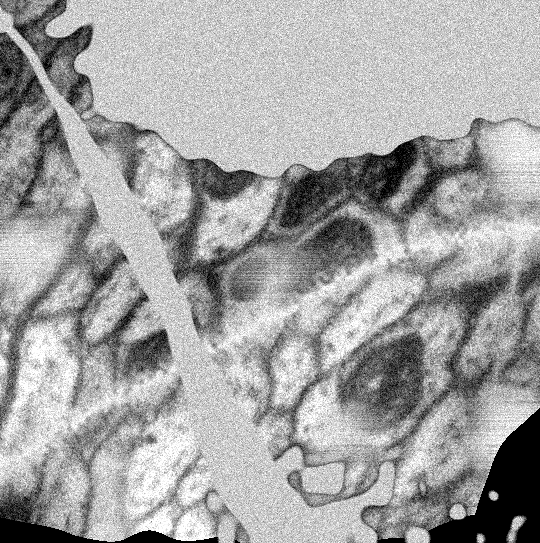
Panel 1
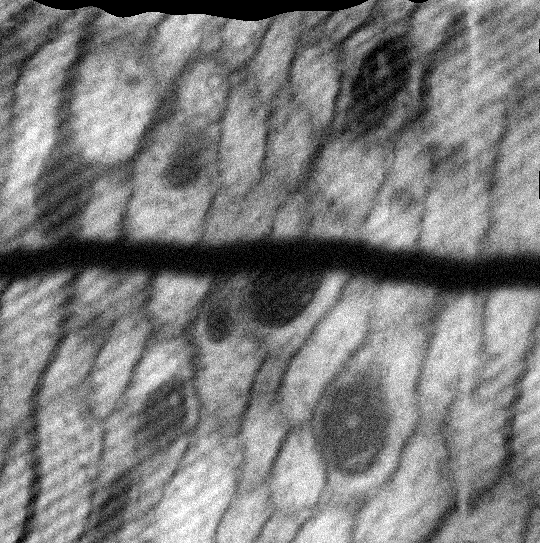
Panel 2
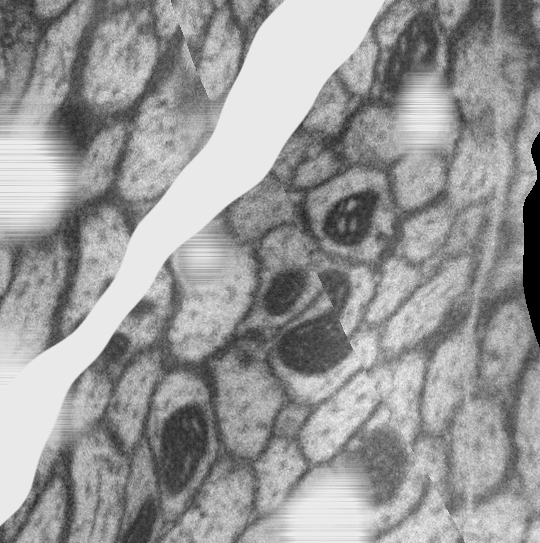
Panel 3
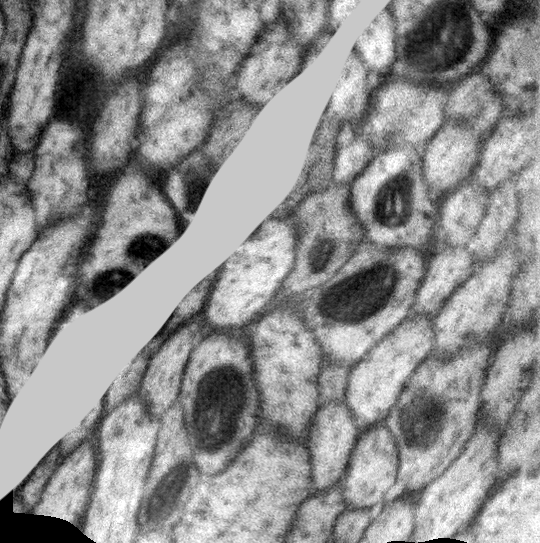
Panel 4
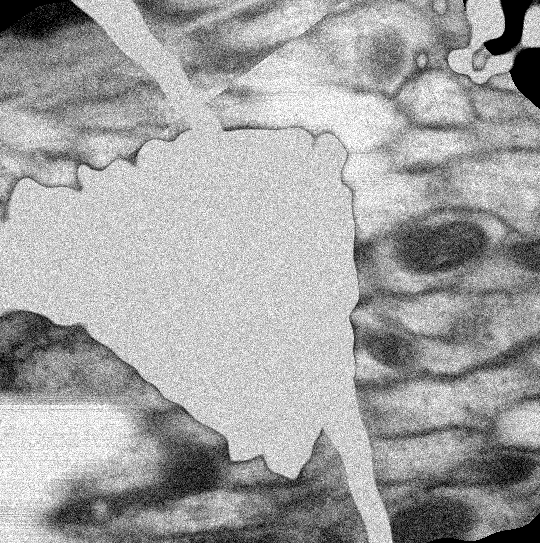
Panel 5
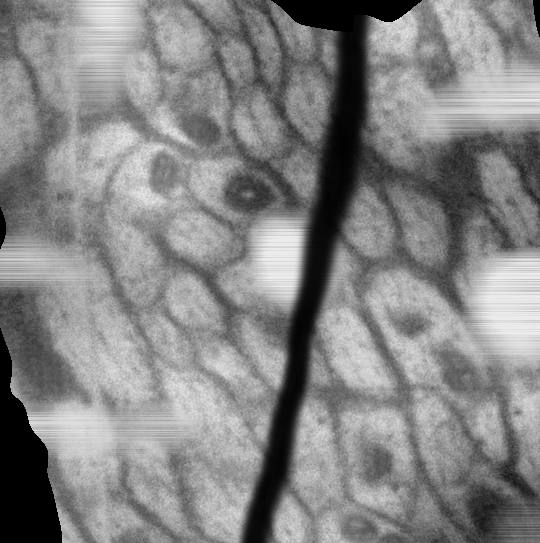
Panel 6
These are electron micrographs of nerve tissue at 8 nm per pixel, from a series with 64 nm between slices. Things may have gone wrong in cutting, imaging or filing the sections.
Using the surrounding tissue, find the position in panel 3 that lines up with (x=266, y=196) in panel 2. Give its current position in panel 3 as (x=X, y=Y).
(x=304, y=134)

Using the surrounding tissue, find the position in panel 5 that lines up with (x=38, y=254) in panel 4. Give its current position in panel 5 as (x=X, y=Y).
(x=381, y=423)

